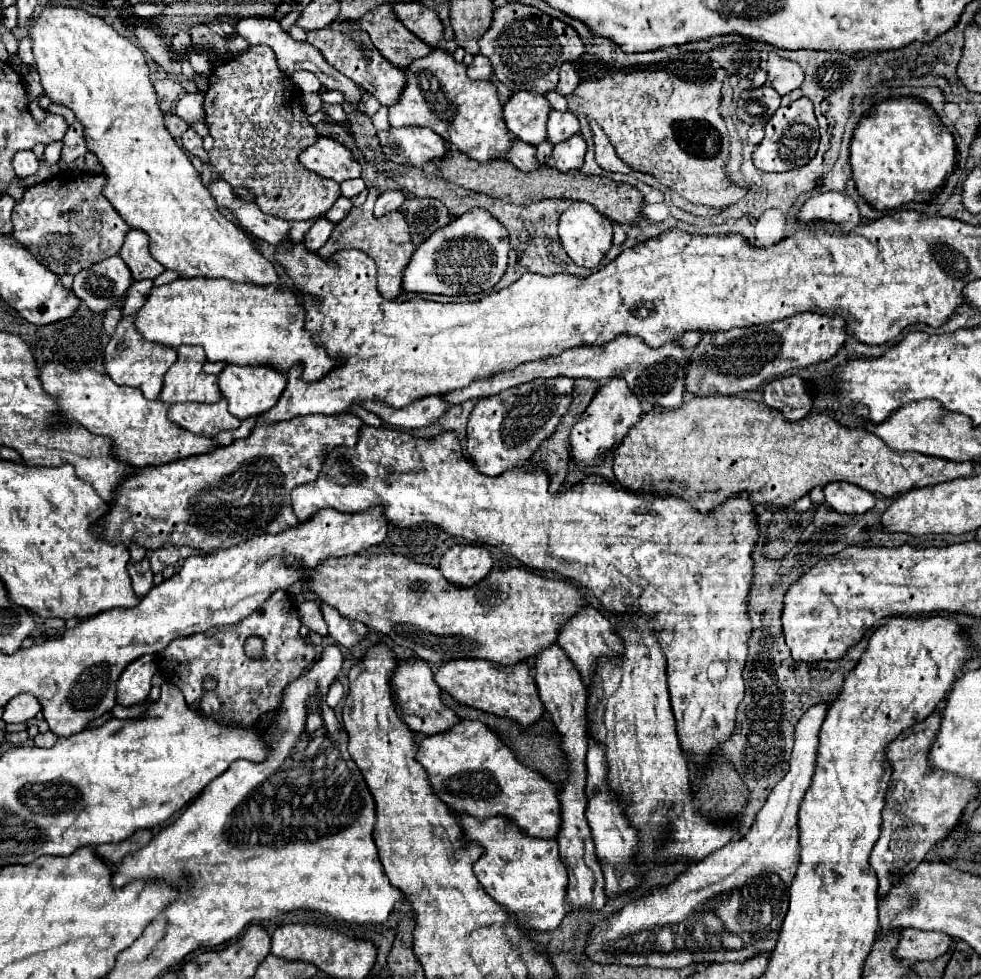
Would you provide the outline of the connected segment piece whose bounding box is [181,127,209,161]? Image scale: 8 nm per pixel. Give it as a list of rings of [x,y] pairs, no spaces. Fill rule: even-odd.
[[[191,127],[183,133],[181,143],[183,143],[183,149],[187,149],[191,155],[199,157],[201,161],[209,161],[209,155],[207,155],[207,151],[203,149],[203,139],[201,139],[201,135],[199,135],[197,131],[193,131]]]

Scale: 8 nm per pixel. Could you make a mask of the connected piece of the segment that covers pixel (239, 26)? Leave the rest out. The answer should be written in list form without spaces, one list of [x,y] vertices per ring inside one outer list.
[[[241,17],[241,19],[235,23],[235,31],[237,31],[237,35],[241,35],[243,39],[247,39],[251,45],[267,45],[267,47],[271,47],[271,49],[275,51],[275,55],[277,55],[279,67],[281,67],[283,71],[287,71],[287,75],[293,75],[295,71],[301,71],[301,69],[313,71],[313,73],[319,77],[319,81],[323,83],[325,89],[337,89],[337,91],[341,91],[341,93],[345,95],[345,99],[357,109],[355,101],[361,97],[357,85],[355,85],[351,79],[347,79],[343,73],[339,73],[337,69],[333,69],[333,67],[323,59],[323,55],[319,53],[319,49],[315,49],[313,45],[309,45],[309,43],[305,43],[305,41],[297,41],[297,39],[293,39],[287,31],[283,31],[277,19],[269,19],[269,17]]]

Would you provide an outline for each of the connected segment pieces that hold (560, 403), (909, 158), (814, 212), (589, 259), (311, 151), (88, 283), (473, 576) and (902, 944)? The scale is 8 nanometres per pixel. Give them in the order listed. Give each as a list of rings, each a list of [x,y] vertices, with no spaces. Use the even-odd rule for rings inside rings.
[[[551,377],[535,379],[511,387],[495,397],[483,397],[475,403],[467,423],[467,455],[485,475],[501,475],[503,471],[523,465],[539,445],[551,437],[571,405],[575,379]]]
[[[915,97],[879,103],[855,127],[851,141],[851,169],[859,195],[877,211],[913,201],[931,201],[955,171],[955,141],[935,111]]]
[[[835,191],[811,197],[801,207],[797,217],[801,223],[809,223],[809,221],[817,221],[817,219],[827,221],[827,223],[841,223],[845,227],[845,231],[851,231],[855,225],[861,223],[855,201],[851,197],[845,197],[843,193],[835,193]]]
[[[575,201],[569,205],[569,209],[559,219],[559,237],[561,237],[563,249],[577,265],[595,269],[611,247],[613,229],[611,229],[611,221],[607,217],[603,217],[591,203]]]
[[[321,137],[315,145],[307,147],[301,153],[299,161],[309,171],[315,171],[321,177],[333,179],[337,183],[361,177],[361,165],[353,153],[331,137]]]
[[[113,255],[85,271],[79,271],[75,275],[73,293],[93,313],[105,313],[127,295],[131,283],[133,277],[129,267],[121,261],[119,255]]]
[[[455,545],[439,563],[441,573],[455,585],[475,585],[491,571],[491,553],[483,545]]]
[[[903,929],[895,949],[899,961],[929,961],[943,955],[951,945],[951,937],[935,931]]]

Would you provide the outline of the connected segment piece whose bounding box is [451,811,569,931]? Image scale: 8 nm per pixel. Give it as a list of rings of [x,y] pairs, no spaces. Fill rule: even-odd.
[[[451,811],[451,815],[455,817],[461,833],[463,833],[463,841],[465,845],[481,845],[485,849],[485,853],[479,857],[479,861],[473,865],[473,873],[477,877],[477,881],[481,883],[481,887],[485,889],[485,893],[499,905],[503,905],[511,915],[517,917],[517,921],[523,927],[529,929],[539,929],[539,931],[547,931],[547,929],[555,929],[561,919],[565,917],[567,909],[567,899],[565,899],[565,889],[567,889],[567,869],[559,857],[559,849],[557,849],[557,841],[547,841],[547,839],[537,839],[537,837],[529,837],[525,831],[517,831],[517,825],[511,819],[505,817],[491,817],[491,819],[483,819],[479,821],[477,817],[471,817],[467,813],[455,813]]]

